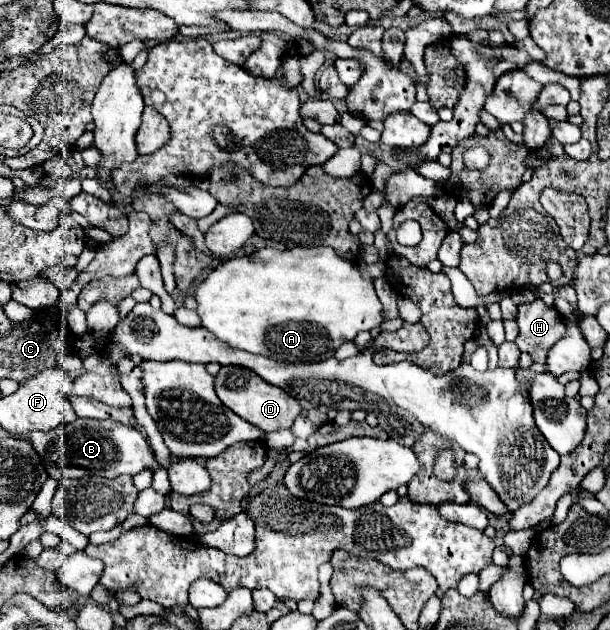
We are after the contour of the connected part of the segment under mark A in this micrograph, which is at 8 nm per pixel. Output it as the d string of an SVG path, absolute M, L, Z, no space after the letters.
M329 246L275 250L261 248L249 256L221 262L197 288L197 314L203 326L219 340L233 348L269 356L279 362L321 362L335 350L351 342L361 330L373 330L383 322L383 304L379 302L373 282L363 278L357 264L343 260Z

